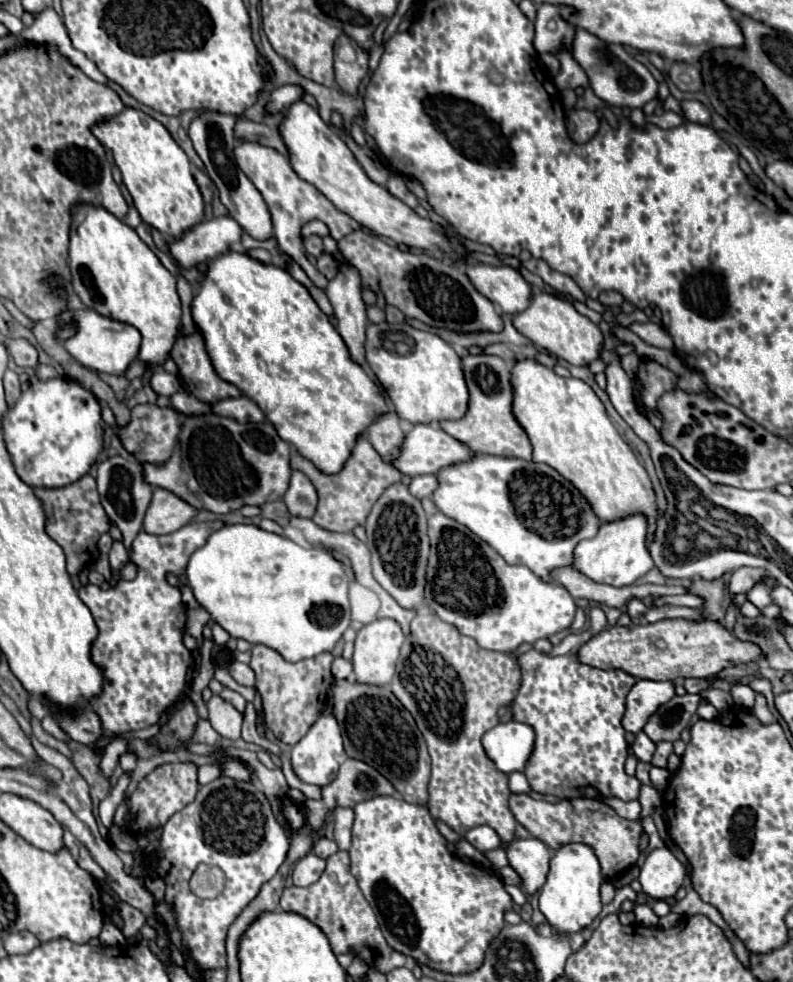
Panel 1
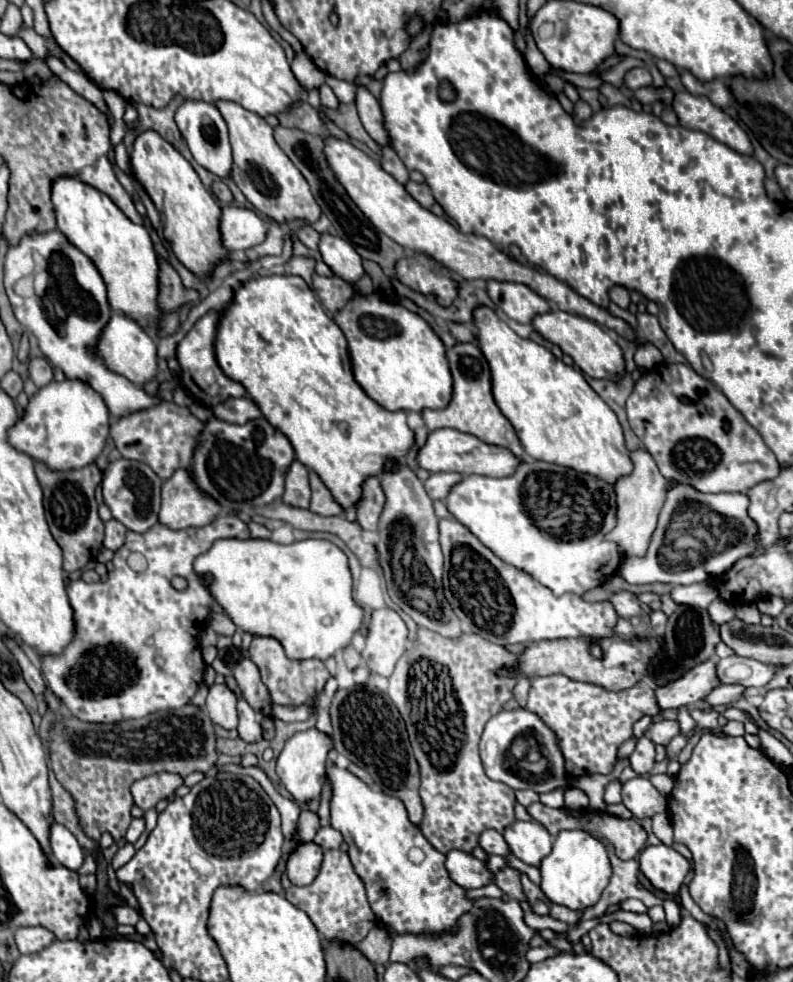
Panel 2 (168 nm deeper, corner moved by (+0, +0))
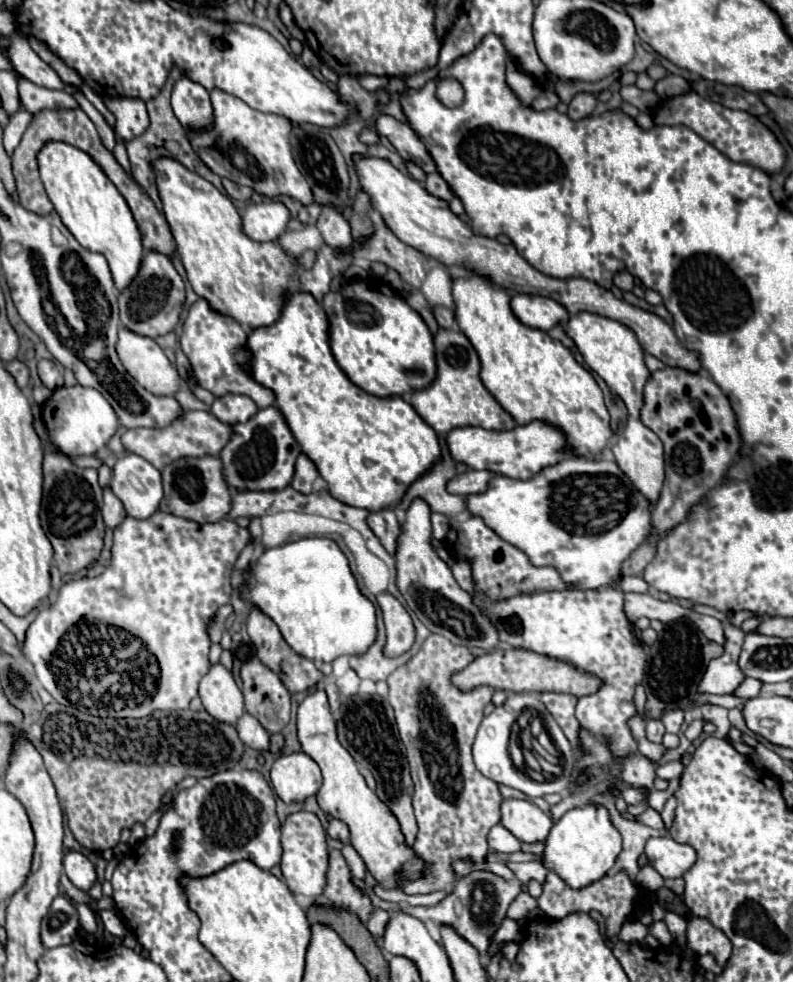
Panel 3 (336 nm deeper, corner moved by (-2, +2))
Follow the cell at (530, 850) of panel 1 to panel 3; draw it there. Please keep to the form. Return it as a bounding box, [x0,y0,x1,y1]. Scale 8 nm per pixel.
[501,799,553,841]

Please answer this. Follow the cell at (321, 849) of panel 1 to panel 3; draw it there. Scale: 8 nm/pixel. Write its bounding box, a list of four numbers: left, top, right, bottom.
[327,819,349,841]

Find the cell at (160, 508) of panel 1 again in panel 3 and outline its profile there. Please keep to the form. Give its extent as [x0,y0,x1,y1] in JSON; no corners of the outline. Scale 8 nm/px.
[159,455,231,523]

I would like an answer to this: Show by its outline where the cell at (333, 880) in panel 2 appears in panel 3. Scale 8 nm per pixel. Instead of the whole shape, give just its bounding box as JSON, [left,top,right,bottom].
[315,851,371,923]

